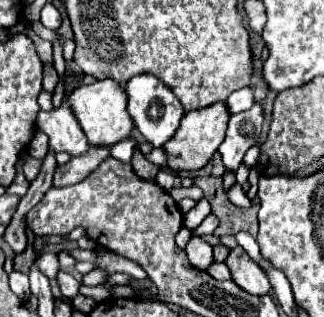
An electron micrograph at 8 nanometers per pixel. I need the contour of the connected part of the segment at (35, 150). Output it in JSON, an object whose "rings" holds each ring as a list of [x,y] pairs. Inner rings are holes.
{"rings":[[[37,130],[34,138],[29,144],[29,155],[37,159],[43,160],[49,151],[48,137],[45,133]]]}

